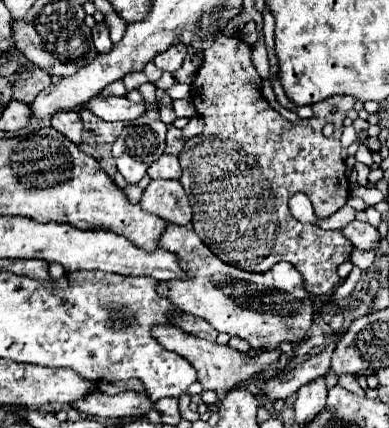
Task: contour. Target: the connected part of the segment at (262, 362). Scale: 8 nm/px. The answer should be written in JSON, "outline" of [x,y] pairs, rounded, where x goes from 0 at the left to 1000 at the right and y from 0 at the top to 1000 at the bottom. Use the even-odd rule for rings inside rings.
{"outline":[[[393,764],[393,787],[404,787],[404,797],[419,801],[419,811],[429,811],[434,820],[455,820],[465,834],[486,839],[486,848],[496,848],[496,857],[506,857],[506,867],[512,867],[506,881],[512,881],[512,895],[522,900],[522,909],[542,909],[558,923],[568,923],[568,914],[578,914],[578,904],[604,904],[620,890],[661,881],[686,857],[707,853],[728,825],[712,815],[712,820],[671,820],[666,829],[640,834],[609,815],[594,815],[589,806],[563,806],[563,801],[542,801],[542,797],[481,783],[476,773],[455,769],[455,764]]]}

